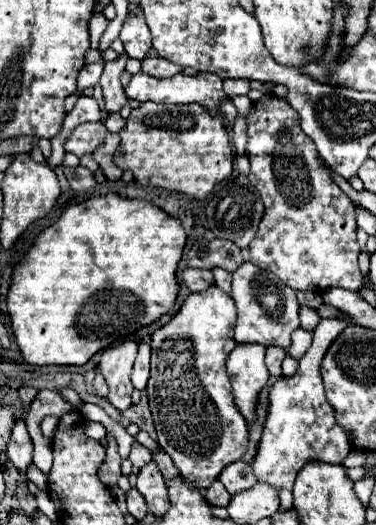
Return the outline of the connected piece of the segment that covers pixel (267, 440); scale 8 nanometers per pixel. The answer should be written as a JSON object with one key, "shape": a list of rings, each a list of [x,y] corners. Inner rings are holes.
{"shape":[[[321,320],[315,328],[315,338],[307,354],[299,360],[299,372],[291,378],[279,378],[269,388],[269,408],[267,418],[263,424],[263,434],[257,446],[257,454],[251,462],[253,474],[257,482],[271,484],[279,498],[281,508],[291,508],[293,504],[293,482],[301,466],[309,460],[321,460],[321,462],[337,462],[341,464],[347,454],[351,452],[349,438],[345,438],[345,432],[341,426],[337,426],[333,418],[333,408],[329,406],[325,398],[325,390],[321,384],[321,358],[325,350],[329,348],[329,342],[337,338],[337,334],[347,326],[347,322],[341,320]]]}

